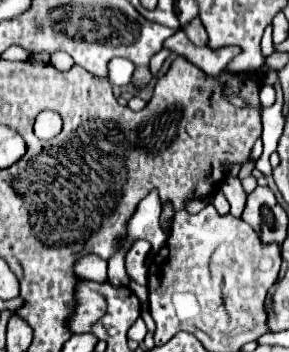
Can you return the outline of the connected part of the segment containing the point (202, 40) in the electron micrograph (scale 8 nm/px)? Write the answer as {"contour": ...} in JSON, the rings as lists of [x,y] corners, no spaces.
{"contour":[[[200,18],[192,20],[192,22],[186,26],[184,32],[186,32],[186,36],[188,36],[196,46],[206,46],[206,30],[204,30]]]}

